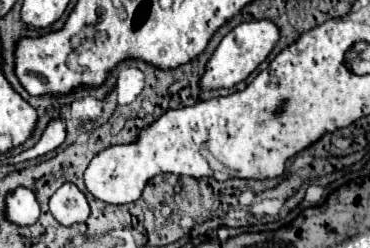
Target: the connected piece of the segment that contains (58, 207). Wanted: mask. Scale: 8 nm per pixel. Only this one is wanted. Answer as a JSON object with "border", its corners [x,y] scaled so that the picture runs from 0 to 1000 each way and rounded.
{"border":[[[176,734],[138,790],[132,847],[138,847],[143,879],[154,879],[176,911],[230,895],[241,879],[241,815],[235,815],[230,782],[197,734]]]}

